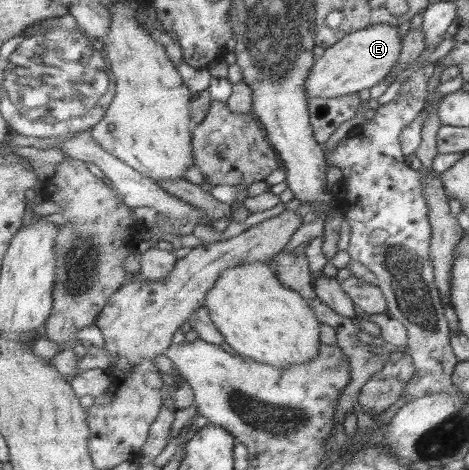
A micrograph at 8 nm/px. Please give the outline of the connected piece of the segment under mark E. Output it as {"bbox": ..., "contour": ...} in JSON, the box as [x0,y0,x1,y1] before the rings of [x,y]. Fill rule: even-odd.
{"bbox":[307,24,404,97],"contour":[[[376,24],[345,35],[342,41],[328,48],[317,60],[307,85],[310,97],[342,97],[370,89],[386,79],[400,59],[404,47],[403,37],[398,31],[397,27],[388,24]]]}

